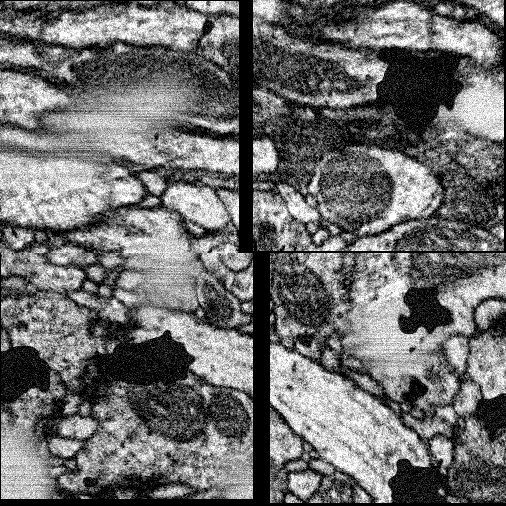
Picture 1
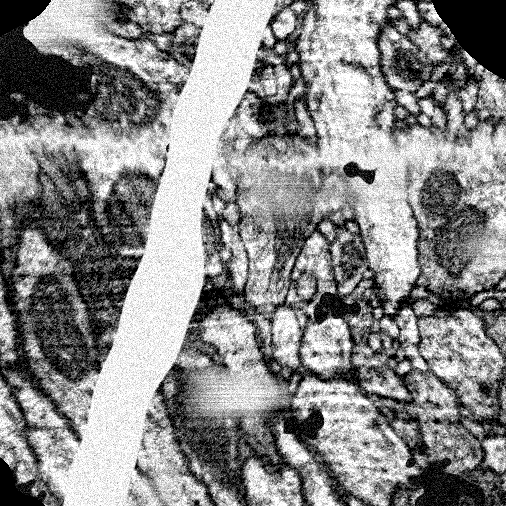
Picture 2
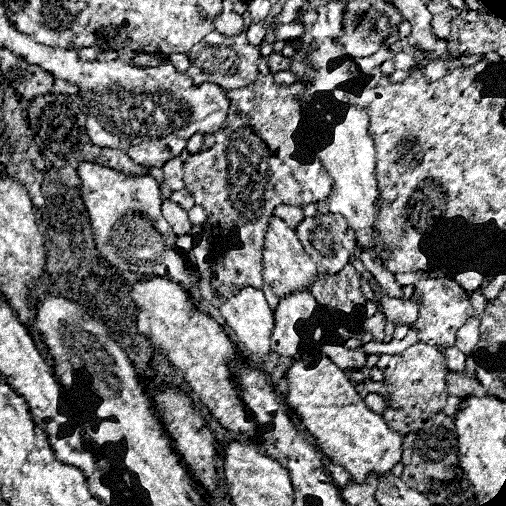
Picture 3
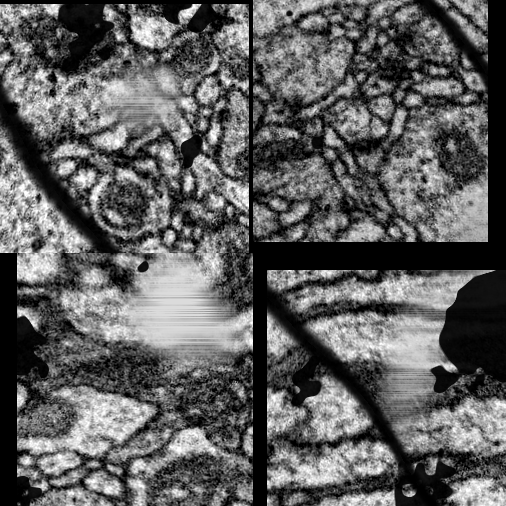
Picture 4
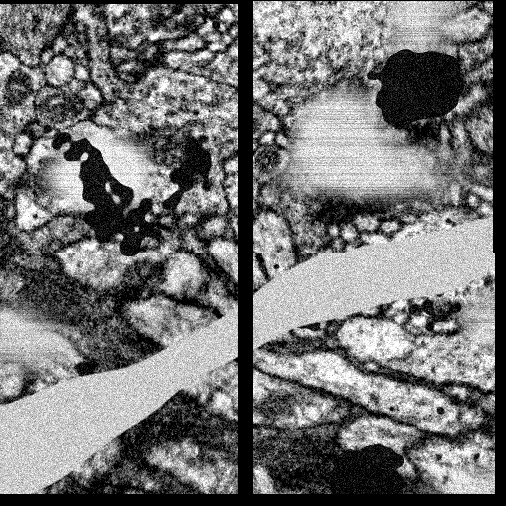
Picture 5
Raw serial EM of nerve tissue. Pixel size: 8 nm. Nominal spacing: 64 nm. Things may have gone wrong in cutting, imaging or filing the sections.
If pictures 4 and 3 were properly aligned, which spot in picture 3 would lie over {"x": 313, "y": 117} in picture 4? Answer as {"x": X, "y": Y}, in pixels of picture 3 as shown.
{"x": 454, "y": 345}

